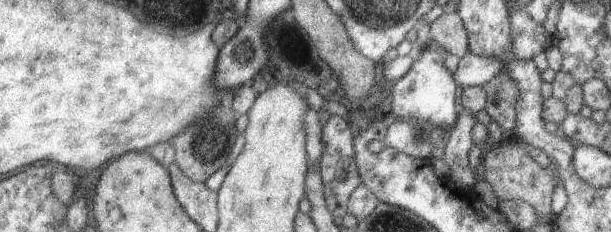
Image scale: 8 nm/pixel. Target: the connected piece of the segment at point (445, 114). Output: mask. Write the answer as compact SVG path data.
M438 43L413 52L410 70L400 80L395 80L391 89L393 98L391 108L398 118L431 122L435 127L438 126L446 131L451 128L451 132L458 125L460 109L456 105L458 82L444 63L448 54L450 54L449 50Z

